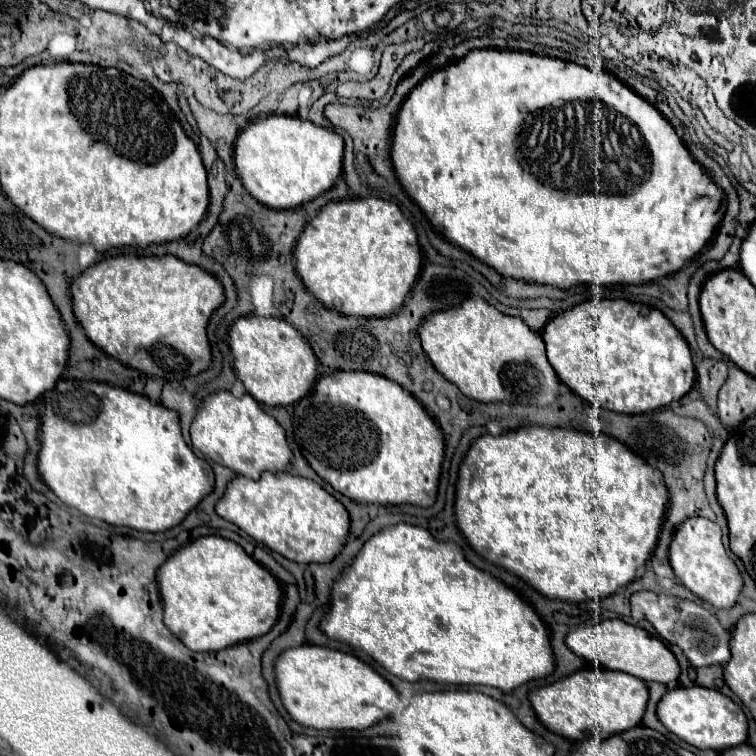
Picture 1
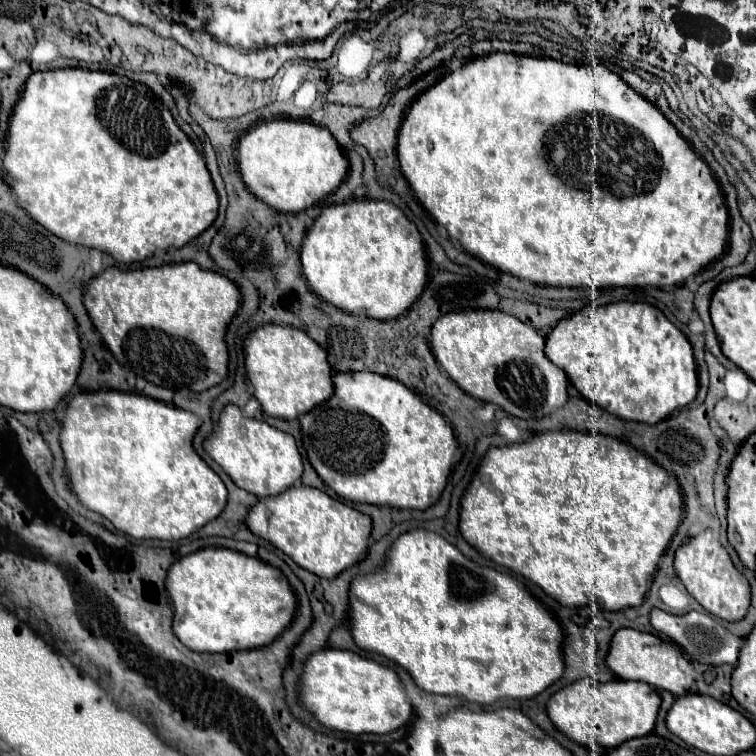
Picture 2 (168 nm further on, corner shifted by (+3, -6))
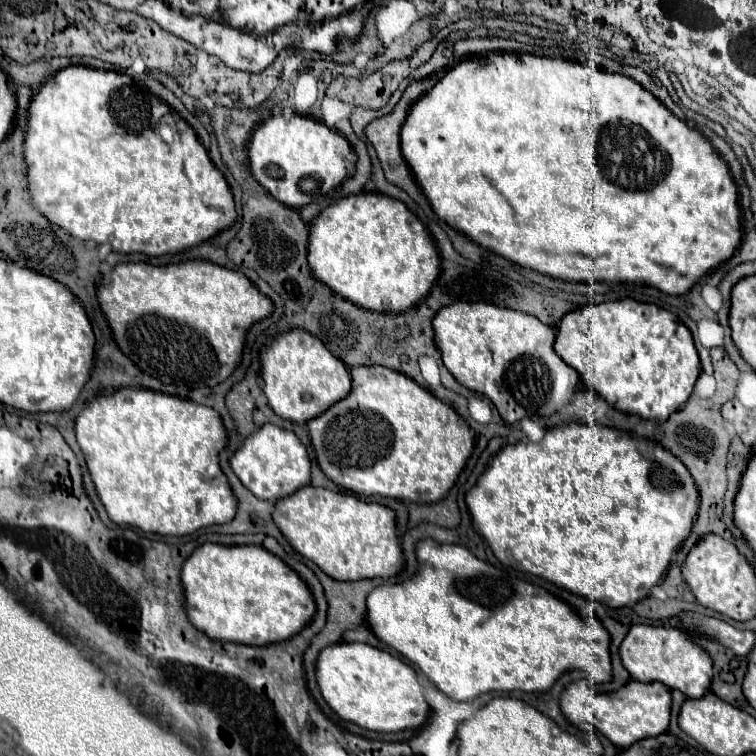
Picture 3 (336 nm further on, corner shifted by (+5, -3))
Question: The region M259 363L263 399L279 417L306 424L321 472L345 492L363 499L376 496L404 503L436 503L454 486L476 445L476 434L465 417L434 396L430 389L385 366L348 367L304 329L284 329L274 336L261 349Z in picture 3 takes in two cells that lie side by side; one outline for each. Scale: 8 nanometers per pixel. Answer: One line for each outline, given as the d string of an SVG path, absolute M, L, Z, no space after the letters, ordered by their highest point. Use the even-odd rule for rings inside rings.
M284 329L274 336L261 349L259 363L263 399L275 414L295 424L306 424L306 421L321 415L348 395L351 389L348 366L336 359L320 339L304 329Z
M379 365L348 367L348 373L351 377L351 389L348 395L343 397L340 401L335 402L332 407L329 407L329 409L325 410L321 415L306 421L306 427L310 435L310 443L315 450L315 459L317 459L321 472L326 475L330 481L340 485L345 492L356 494L356 496L367 500L376 496L393 498L395 500L401 500L401 502L404 503L432 504L444 498L448 491L454 486L458 475L460 475L459 473L464 469L463 467L466 465L465 463L476 445L476 434L470 425L467 424L465 417L460 416L453 406L444 403L444 401L434 396L430 389L420 387L413 379L409 379L409 377L403 375L403 373L388 369L388 367Z

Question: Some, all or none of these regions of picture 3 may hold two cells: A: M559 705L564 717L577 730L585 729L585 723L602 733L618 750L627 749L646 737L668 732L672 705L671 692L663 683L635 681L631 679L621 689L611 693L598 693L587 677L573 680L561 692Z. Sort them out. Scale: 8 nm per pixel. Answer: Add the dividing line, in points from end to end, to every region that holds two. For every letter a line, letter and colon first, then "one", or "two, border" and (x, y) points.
A: one

